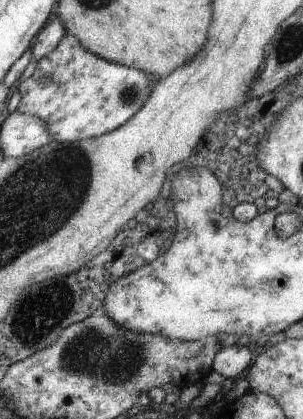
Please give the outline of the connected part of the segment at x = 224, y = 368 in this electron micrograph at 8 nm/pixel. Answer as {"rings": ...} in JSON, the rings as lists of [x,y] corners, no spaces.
{"rings":[[[239,344],[223,346],[216,356],[215,370],[234,381],[247,376],[255,361],[255,354],[249,347]]]}

